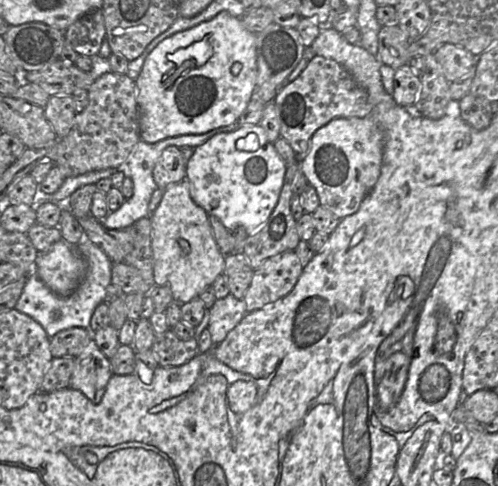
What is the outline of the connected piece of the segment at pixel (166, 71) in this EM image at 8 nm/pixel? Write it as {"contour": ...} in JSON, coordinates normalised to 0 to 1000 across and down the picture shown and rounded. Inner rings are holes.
{"contour":[[[456,23],[335,76],[297,111],[279,156],[269,165],[279,224],[281,288],[313,294],[351,280],[408,276],[472,253],[504,204],[514,160],[512,70],[488,53],[484,37],[470,35]]]}

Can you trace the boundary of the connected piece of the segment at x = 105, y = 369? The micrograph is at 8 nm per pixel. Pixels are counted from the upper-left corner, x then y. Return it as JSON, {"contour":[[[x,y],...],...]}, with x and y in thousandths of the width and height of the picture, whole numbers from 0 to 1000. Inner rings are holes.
{"contour":[[[181,700],[149,737],[139,796],[165,809],[185,829],[199,829],[225,772],[219,739],[189,700]]]}

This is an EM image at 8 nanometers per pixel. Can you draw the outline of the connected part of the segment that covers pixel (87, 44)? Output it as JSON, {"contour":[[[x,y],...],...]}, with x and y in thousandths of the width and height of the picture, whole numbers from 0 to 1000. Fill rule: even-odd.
{"contour":[[[205,16],[163,33],[129,64],[129,72],[155,111],[195,113],[213,76]]]}

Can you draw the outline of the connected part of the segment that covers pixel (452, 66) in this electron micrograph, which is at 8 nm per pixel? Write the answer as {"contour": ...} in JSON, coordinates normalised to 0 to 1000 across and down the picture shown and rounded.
{"contour":[[[894,88],[882,95],[869,111],[902,171],[954,148],[960,115],[926,95]]]}

